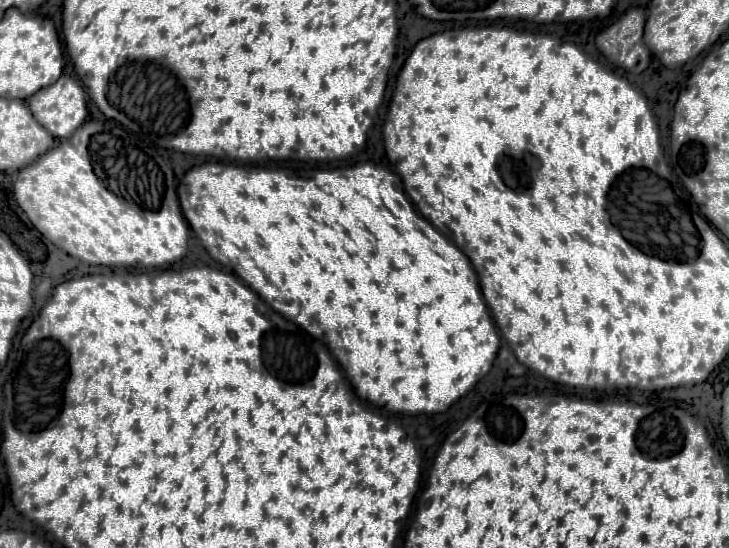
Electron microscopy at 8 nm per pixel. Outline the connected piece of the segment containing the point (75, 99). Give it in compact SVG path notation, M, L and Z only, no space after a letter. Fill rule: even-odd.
M62 75L56 83L36 91L28 99L34 119L56 139L66 139L86 119L86 99L80 83Z

